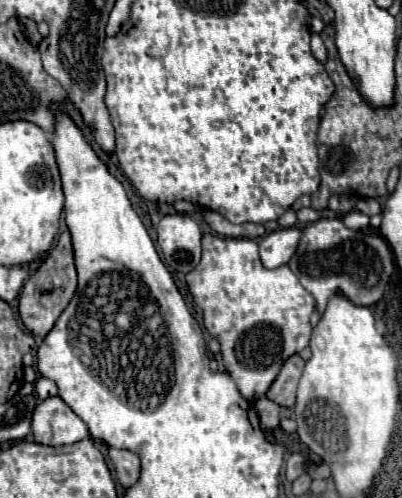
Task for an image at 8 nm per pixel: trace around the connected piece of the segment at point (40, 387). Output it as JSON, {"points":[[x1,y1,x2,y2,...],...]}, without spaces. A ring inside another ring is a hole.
{"points":[[39,378,35,382,35,390,37,390,39,400,45,400,45,398,57,394,57,384,53,380,49,380,49,378]]}

